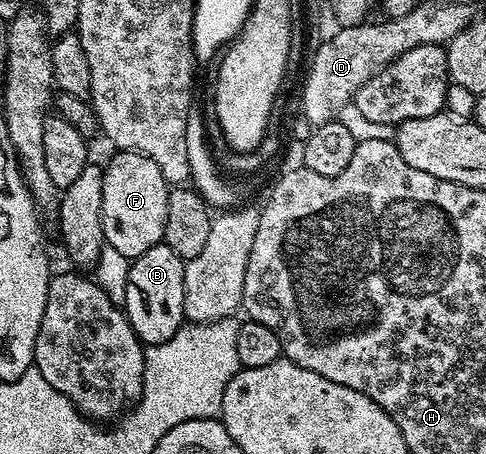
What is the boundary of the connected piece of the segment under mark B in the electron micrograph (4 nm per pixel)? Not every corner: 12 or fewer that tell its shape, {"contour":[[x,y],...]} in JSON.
{"contour":[[165,242],[131,260],[121,306],[140,343],[184,326],[184,266]]}

